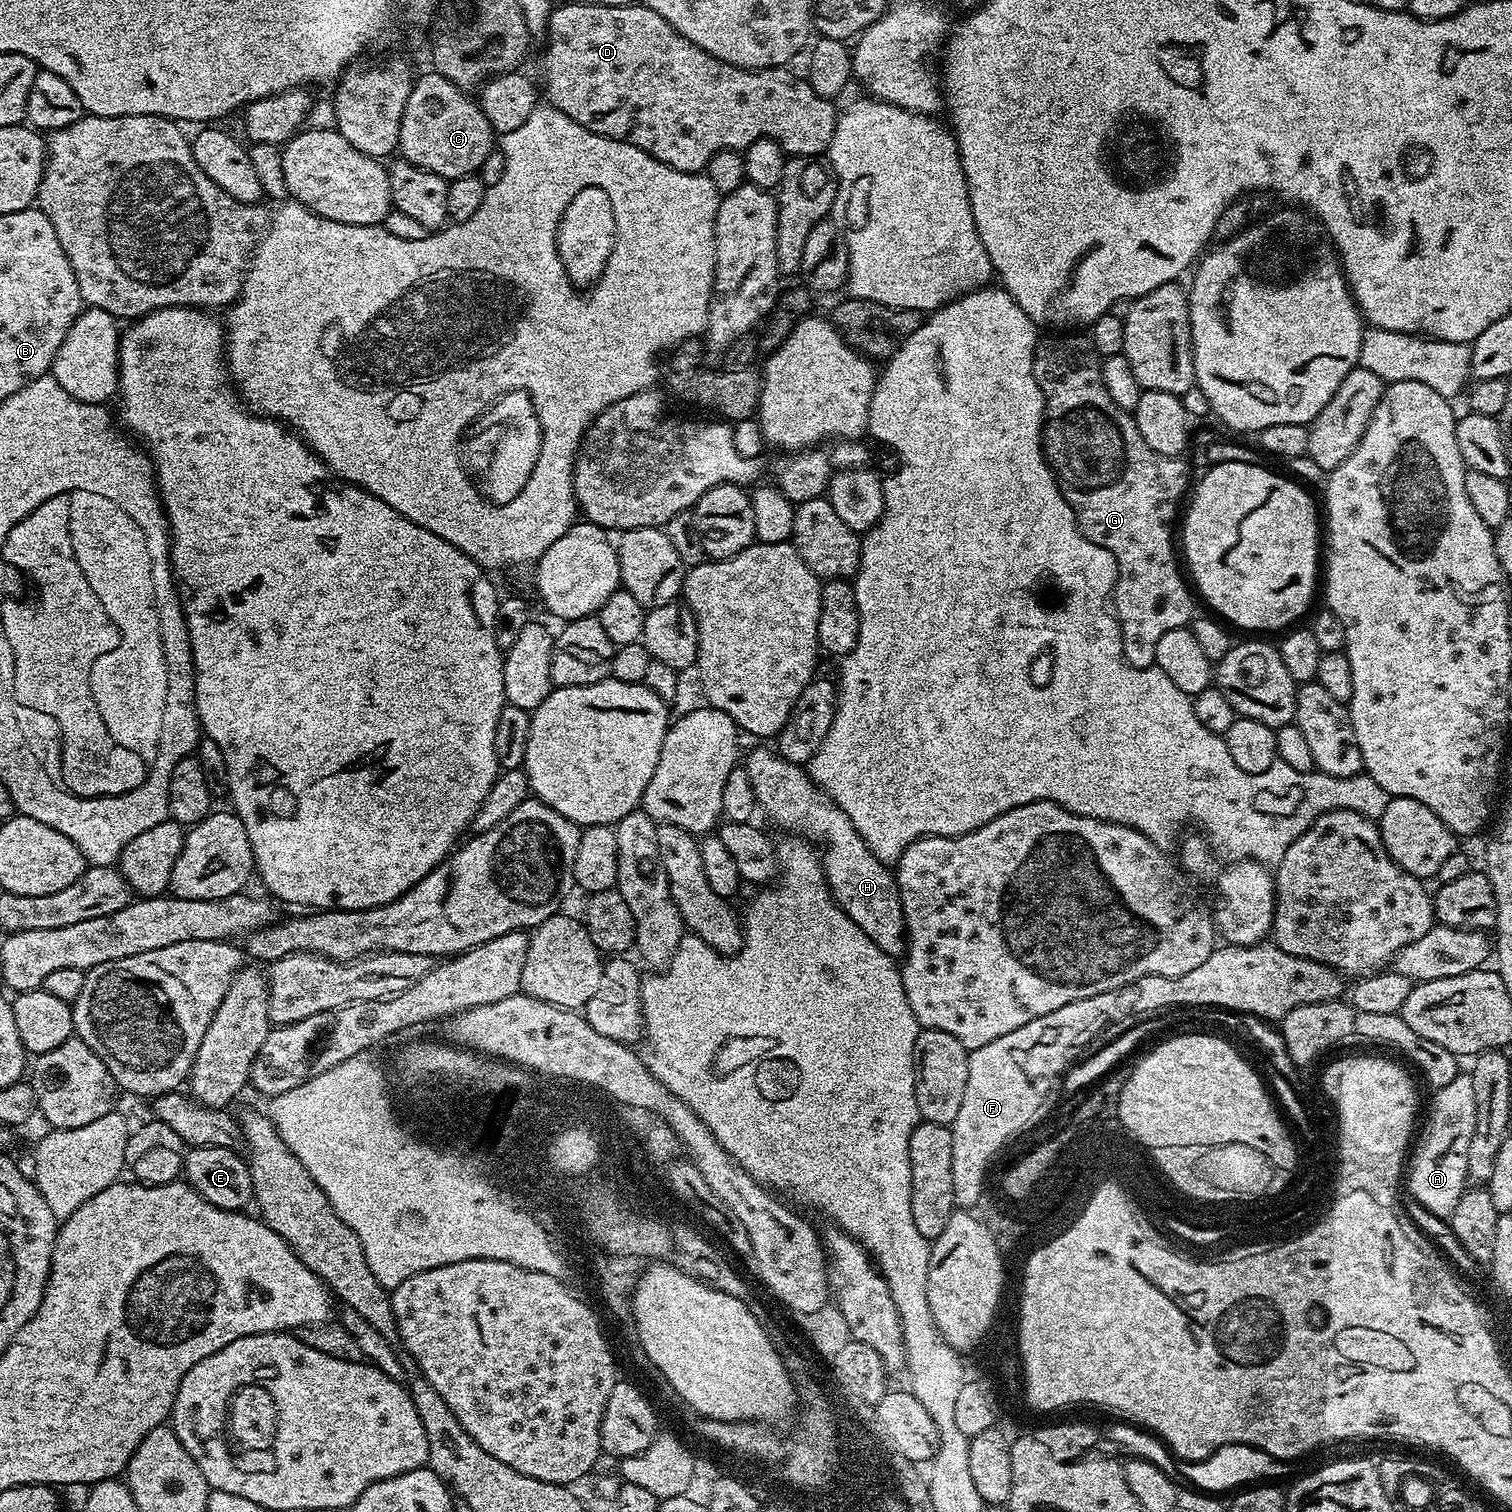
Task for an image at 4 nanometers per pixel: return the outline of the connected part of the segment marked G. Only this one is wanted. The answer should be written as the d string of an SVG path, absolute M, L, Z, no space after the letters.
M1048 334L1045 335L1048 336L1045 340L1043 337L1036 345L1032 369L1034 370L1034 378L1044 395L1044 430L1042 433L1044 459L1052 467L1052 472L1056 476L1061 494L1063 494L1066 502L1074 510L1076 524L1082 530L1082 534L1086 538L1090 538L1090 542L1094 542L1098 546L1110 550L1110 554L1114 554L1116 559L1116 590L1112 594L1111 603L1114 605L1114 615L1120 622L1124 657L1130 666L1150 668L1156 663L1158 638L1162 638L1162 634L1166 634L1170 630L1189 627L1194 619L1194 613L1192 613L1192 596L1194 600L1194 592L1190 587L1189 581L1186 579L1185 573L1183 571L1180 573L1176 569L1176 556L1178 560L1178 552L1177 549L1176 552L1172 549L1172 523L1175 520L1177 523L1178 520L1176 507L1179 506L1180 499L1184 496L1184 491L1186 491L1185 496L1189 491L1188 468L1183 464L1185 461L1181 457L1163 456L1154 450L1150 450L1150 446L1146 446L1146 442L1142 442L1142 434L1138 434L1138 426L1136 425L1133 413L1122 410L1122 406L1118 406L1118 402L1114 402L1114 398L1110 398L1110 394L1102 382L1102 370L1100 369L1102 357L1100 353L1093 348L1091 339L1087 335L1080 335L1084 334Z

